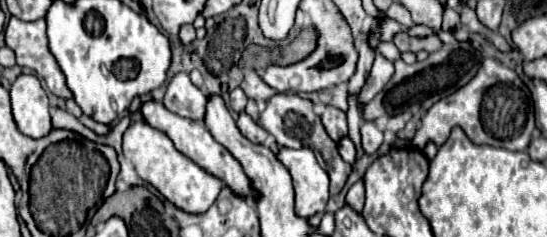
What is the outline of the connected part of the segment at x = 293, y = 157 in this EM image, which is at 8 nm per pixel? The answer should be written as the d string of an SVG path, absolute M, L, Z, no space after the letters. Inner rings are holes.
M279 147L277 159L287 167L295 187L295 211L301 217L313 217L325 211L329 199L329 175L321 169L309 147Z

